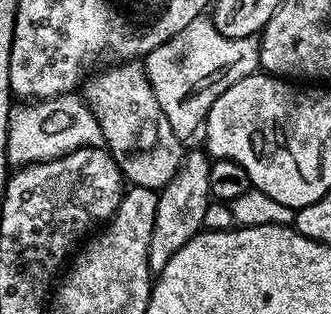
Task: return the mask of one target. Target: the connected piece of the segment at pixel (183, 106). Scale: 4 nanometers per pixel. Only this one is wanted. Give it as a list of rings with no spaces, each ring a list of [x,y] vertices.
[[[201,16],[190,20],[182,32],[178,32],[169,42],[154,48],[142,62],[148,73],[154,96],[170,120],[170,128],[181,140],[188,140],[192,133],[203,127],[208,117],[208,107],[230,88],[246,76],[260,70],[259,37],[227,38],[217,32],[211,17]]]

